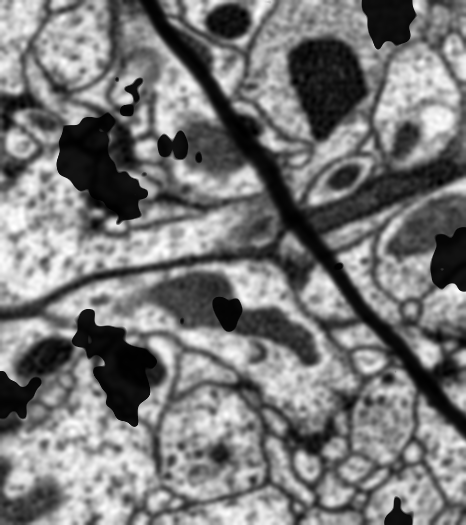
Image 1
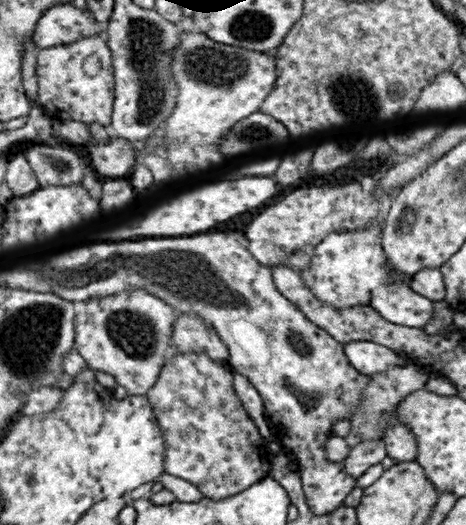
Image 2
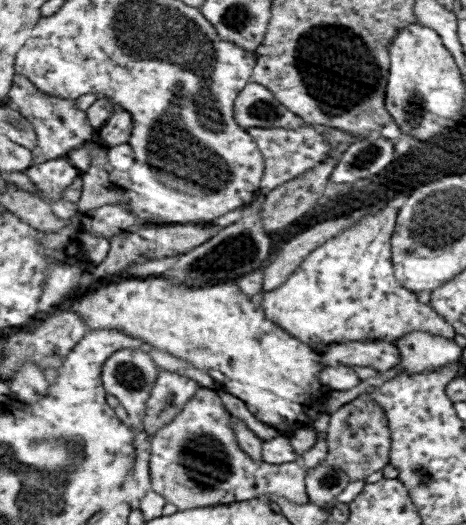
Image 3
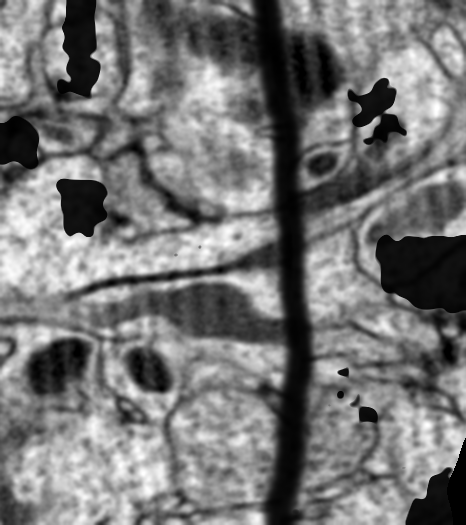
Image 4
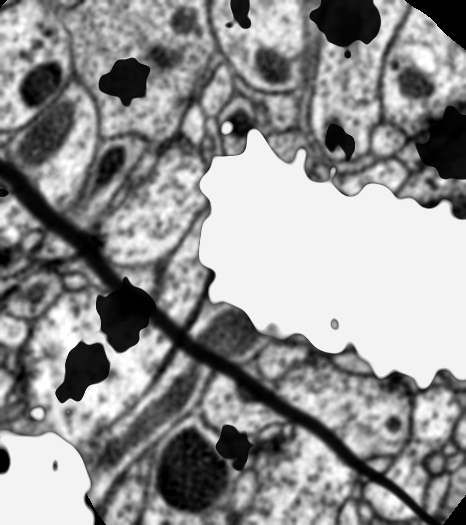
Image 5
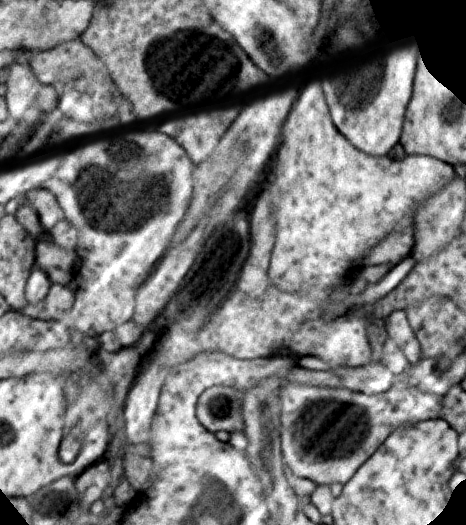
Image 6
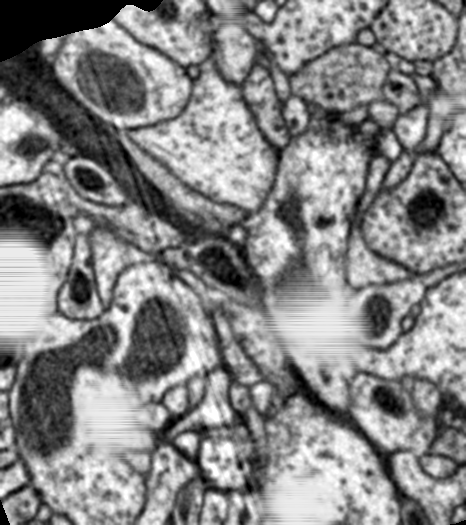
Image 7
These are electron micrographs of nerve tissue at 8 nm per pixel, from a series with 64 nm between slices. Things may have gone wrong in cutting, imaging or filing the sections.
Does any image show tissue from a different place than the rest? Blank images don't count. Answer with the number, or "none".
none

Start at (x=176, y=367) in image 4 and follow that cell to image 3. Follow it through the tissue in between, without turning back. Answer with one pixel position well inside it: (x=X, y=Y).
(x=131, y=374)

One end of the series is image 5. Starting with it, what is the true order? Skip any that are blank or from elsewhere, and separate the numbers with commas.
5, 2, 4, 1, 7, 3, 6

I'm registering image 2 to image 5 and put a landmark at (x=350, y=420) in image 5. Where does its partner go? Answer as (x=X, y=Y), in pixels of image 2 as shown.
(x=210, y=440)

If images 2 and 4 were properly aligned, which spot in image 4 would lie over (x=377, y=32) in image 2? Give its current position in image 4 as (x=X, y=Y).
(x=337, y=6)

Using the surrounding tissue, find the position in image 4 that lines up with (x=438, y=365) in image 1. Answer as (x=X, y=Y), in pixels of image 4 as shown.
(x=439, y=351)

